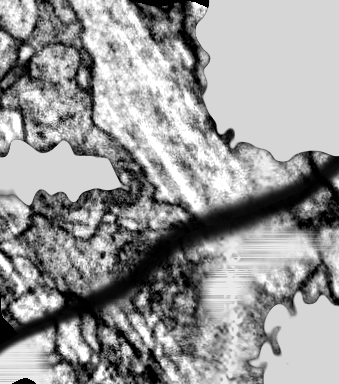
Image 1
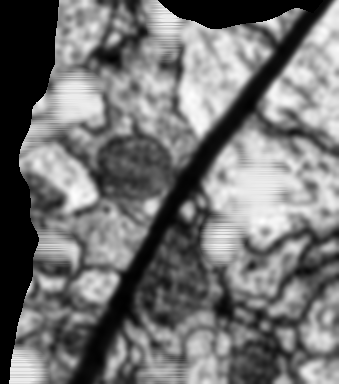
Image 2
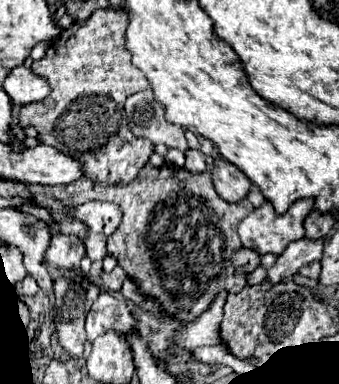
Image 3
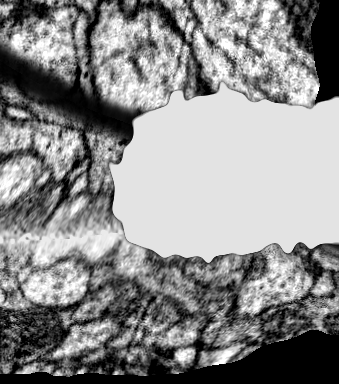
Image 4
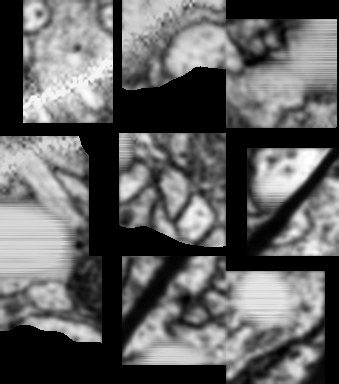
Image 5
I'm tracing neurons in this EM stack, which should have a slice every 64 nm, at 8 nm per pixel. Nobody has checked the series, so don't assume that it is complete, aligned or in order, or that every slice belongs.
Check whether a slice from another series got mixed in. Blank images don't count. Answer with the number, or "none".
none

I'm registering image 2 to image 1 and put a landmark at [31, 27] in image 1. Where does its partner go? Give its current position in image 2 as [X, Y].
[114, 11]

